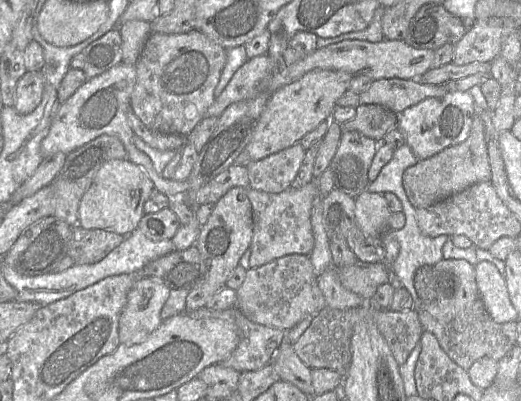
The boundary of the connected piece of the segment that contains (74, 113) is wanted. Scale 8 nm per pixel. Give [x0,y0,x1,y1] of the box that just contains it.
[41,62,189,198]

